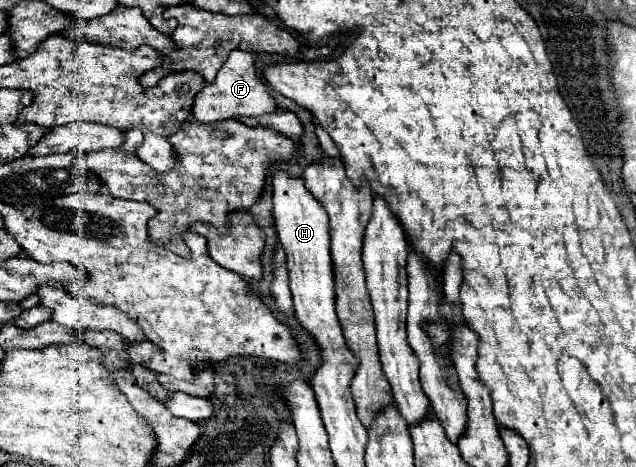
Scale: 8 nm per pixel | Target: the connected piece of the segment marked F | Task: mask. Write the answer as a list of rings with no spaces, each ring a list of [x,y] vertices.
[[[233,50],[227,58],[227,62],[221,66],[217,78],[213,84],[207,84],[195,98],[193,104],[193,118],[197,122],[221,122],[229,118],[241,118],[241,116],[261,116],[277,110],[277,104],[271,96],[271,92],[265,88],[261,78],[255,72],[255,54]]]

